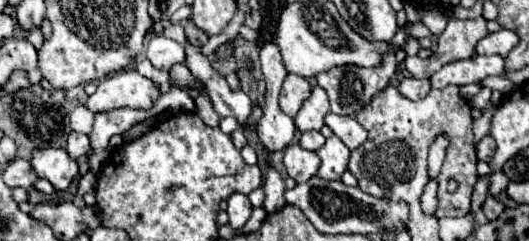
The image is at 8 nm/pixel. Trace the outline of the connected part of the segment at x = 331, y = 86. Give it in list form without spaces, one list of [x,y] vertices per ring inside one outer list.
[[[391,49],[389,53],[383,55],[381,65],[377,67],[357,67],[357,65],[341,65],[341,67],[333,67],[329,71],[323,71],[317,75],[317,83],[327,91],[329,95],[329,103],[331,103],[331,111],[337,115],[355,115],[359,109],[363,109],[379,91],[383,91],[393,73],[397,69],[396,51]]]

